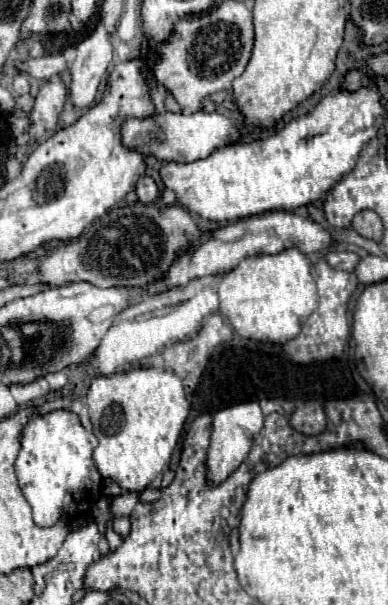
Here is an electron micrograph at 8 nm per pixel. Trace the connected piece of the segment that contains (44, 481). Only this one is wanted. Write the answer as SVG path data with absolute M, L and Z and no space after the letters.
M68 410L40 414L24 428L22 450L16 458L16 474L38 526L52 526L60 518L60 510L66 510L70 516L84 512L100 496L102 476L92 460L96 446L98 438L84 430L78 416Z

